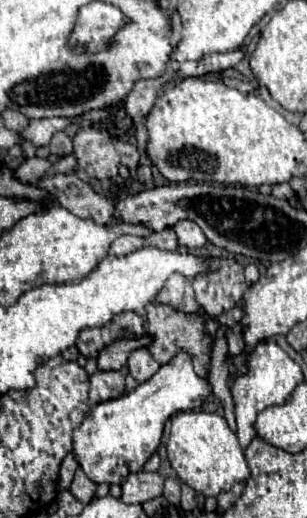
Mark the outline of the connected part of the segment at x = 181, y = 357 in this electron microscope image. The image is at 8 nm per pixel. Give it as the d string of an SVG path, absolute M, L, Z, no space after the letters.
M178 351L168 363L134 391L124 393L116 399L96 403L82 425L74 429L72 453L80 469L94 483L120 485L130 473L142 471L144 463L160 447L164 423L178 411L200 409L210 395L208 377L200 377L194 371L192 355Z

